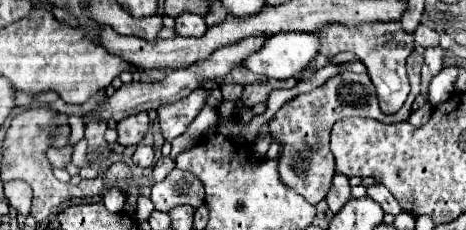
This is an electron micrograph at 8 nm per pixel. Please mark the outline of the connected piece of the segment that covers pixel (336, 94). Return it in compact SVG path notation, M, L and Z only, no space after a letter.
M413 51L409 55L411 93L409 93L405 105L395 115L381 113L381 109L377 105L373 83L367 77L367 73L349 73L349 71L331 77L319 89L315 89L311 93L305 93L305 95L299 95L291 103L283 105L273 115L273 119L269 121L271 135L281 145L281 153L279 153L279 159L277 159L281 181L287 187L295 189L297 193L301 193L301 197L305 197L305 201L309 201L311 205L317 205L321 199L325 199L325 195L331 187L331 179L335 175L335 159L333 159L333 153L329 149L329 135L331 135L331 129L333 129L335 121L345 119L345 117L373 117L381 123L407 121L409 113L411 113L411 103L419 95L421 65L423 65L423 55Z

